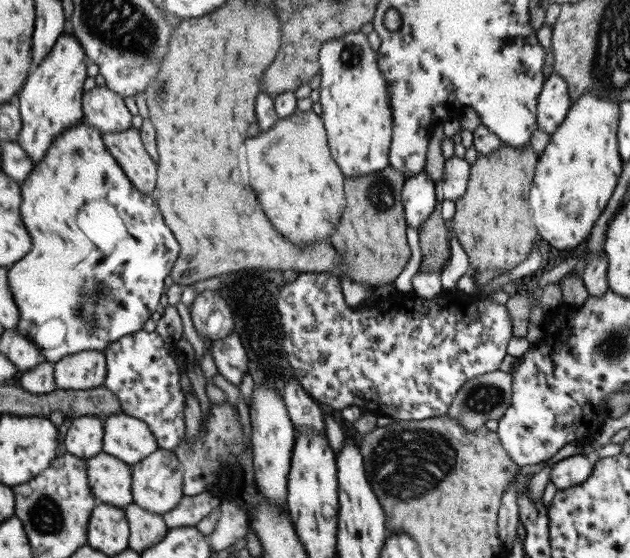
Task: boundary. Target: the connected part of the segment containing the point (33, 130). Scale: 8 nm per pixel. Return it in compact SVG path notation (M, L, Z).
M64 33L57 39L49 55L45 55L45 59L29 73L29 79L19 93L22 128L17 142L30 155L33 167L41 163L50 143L61 132L83 121L82 98L85 93L83 83L88 77L88 64L89 60L79 41L73 35Z

